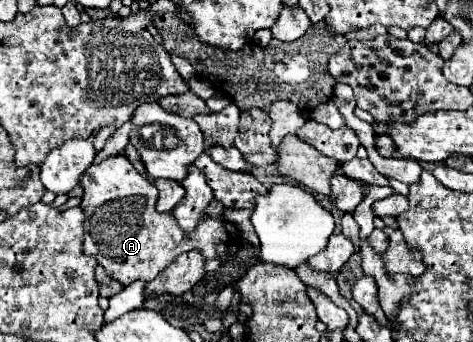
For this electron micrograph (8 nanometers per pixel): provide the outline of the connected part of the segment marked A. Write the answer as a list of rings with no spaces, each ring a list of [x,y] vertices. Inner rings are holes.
[[[125,155],[107,157],[101,163],[93,163],[83,173],[79,183],[83,187],[81,209],[85,213],[83,253],[95,257],[97,263],[105,269],[105,273],[125,287],[131,285],[133,281],[153,281],[165,269],[165,265],[169,265],[175,257],[179,257],[181,253],[191,251],[191,249],[201,251],[205,261],[219,259],[223,263],[227,259],[231,259],[239,249],[239,243],[241,243],[239,229],[235,223],[227,221],[225,217],[215,219],[215,217],[203,215],[203,221],[199,221],[199,225],[191,233],[183,233],[183,229],[179,229],[179,223],[175,221],[173,213],[159,213],[155,209],[155,185],[151,181],[147,181],[141,173],[137,173],[137,169],[129,163],[129,159]]]

